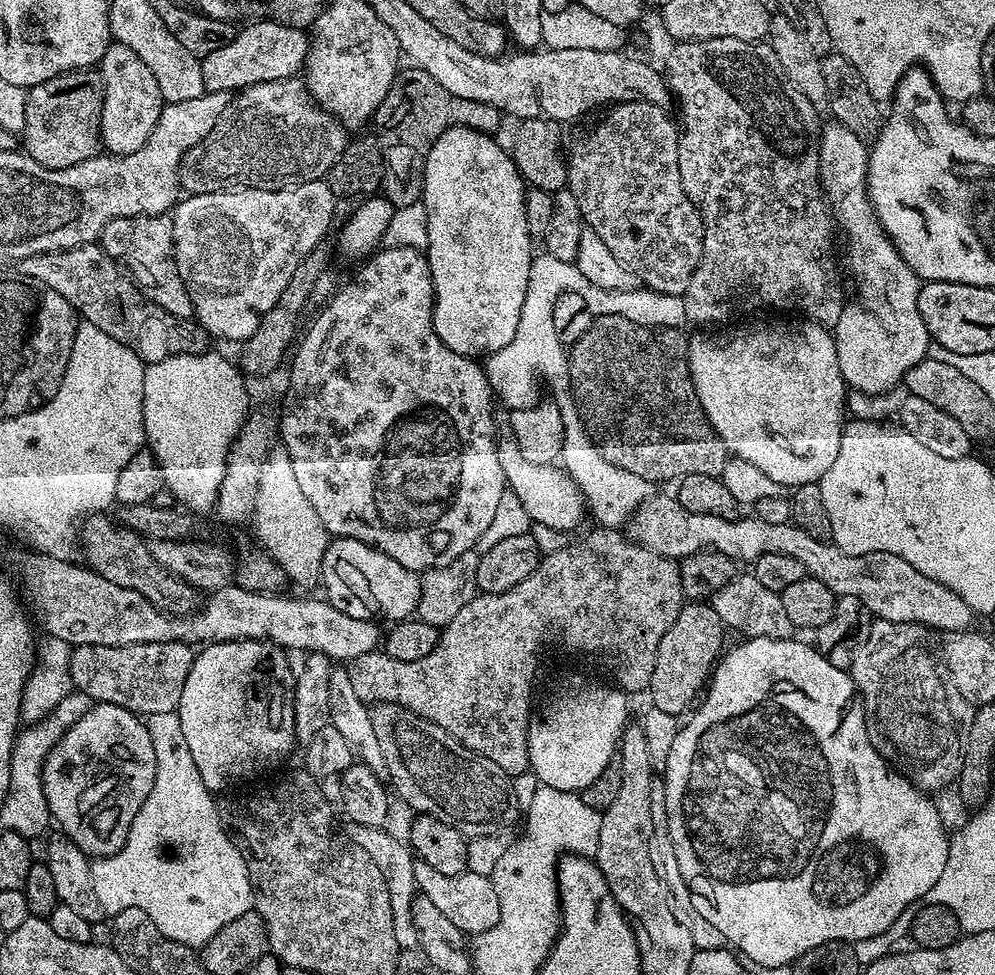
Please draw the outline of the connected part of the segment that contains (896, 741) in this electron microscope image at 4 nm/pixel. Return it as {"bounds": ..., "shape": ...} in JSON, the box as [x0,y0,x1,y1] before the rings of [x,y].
{"bounds":[850,620,976,794],"shape":[[[876,620],[868,637],[858,646],[850,669],[860,700],[864,703],[866,730],[870,742],[885,760],[891,762],[918,788],[937,794],[947,784],[955,785],[960,779],[964,748],[968,745],[970,722],[976,708],[962,698],[955,684],[946,679],[938,644],[932,641],[933,629],[927,624]]]}

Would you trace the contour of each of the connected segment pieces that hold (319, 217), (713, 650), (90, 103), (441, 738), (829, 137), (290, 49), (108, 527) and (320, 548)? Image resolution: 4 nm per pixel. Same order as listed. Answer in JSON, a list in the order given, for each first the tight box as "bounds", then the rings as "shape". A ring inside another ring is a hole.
[{"bounds":[170,180,338,342],"shape":[[[307,180],[305,184],[299,184],[293,188],[283,188],[282,190],[238,188],[230,192],[207,192],[197,196],[188,194],[175,205],[170,216],[172,221],[172,256],[176,260],[178,274],[192,299],[192,311],[195,319],[208,331],[209,337],[221,336],[224,340],[243,342],[246,338],[250,338],[250,334],[254,334],[254,330],[258,330],[266,310],[270,310],[270,306],[274,306],[274,302],[278,302],[282,290],[286,290],[286,282],[290,282],[294,270],[298,270],[298,262],[305,260],[310,254],[310,250],[314,250],[314,246],[318,246],[327,237],[324,235],[327,234],[328,227],[332,224],[332,215],[336,212],[336,204],[338,204],[338,197],[332,193],[327,182],[324,180]]]},{"bounds":[646,602,725,718],"shape":[[[688,602],[681,608],[674,626],[662,634],[654,658],[654,678],[650,678],[646,692],[652,695],[651,707],[666,710],[666,714],[677,718],[688,712],[689,701],[694,695],[705,691],[710,677],[721,659],[722,636],[725,630],[722,618],[708,602]]]},{"bounds":[22,68,104,170],"shape":[[[77,68],[75,72],[63,72],[60,76],[50,78],[41,84],[27,89],[26,126],[22,133],[23,151],[34,162],[50,170],[62,170],[66,166],[78,166],[101,151],[102,141],[102,102],[104,101],[104,83],[99,71],[92,68]]]},{"bounds":[370,704,522,838],"shape":[[[397,704],[371,705],[370,722],[374,722],[374,738],[378,738],[378,746],[382,746],[382,758],[386,758],[387,779],[390,784],[392,779],[394,792],[396,787],[397,794],[413,808],[413,813],[442,818],[442,822],[450,822],[450,826],[466,838],[500,836],[507,828],[517,827],[522,816],[522,804],[516,801],[518,793],[502,766],[494,766],[490,758],[462,746],[433,720],[422,718]]]},{"bounds":[820,123,930,396],"shape":[[[831,123],[820,129],[820,186],[843,239],[848,239],[846,268],[850,276],[852,271],[860,295],[860,304],[845,303],[834,325],[838,366],[849,389],[882,396],[927,357],[930,337],[918,310],[922,281],[892,245],[872,209],[868,197],[869,145],[846,130],[844,124]]]},{"bounds":[200,18,310,94],"shape":[[[271,18],[256,20],[241,27],[234,42],[226,42],[219,50],[206,54],[200,60],[202,86],[206,92],[233,94],[267,80],[290,80],[303,69],[308,60],[310,36],[303,28],[291,28]]]},{"bounds":[79,514,198,614],"shape":[[[93,514],[83,521],[79,543],[87,567],[102,578],[114,582],[114,586],[126,586],[126,590],[136,590],[162,612],[187,614],[198,607],[197,589],[184,580],[177,580],[157,562],[145,537],[128,528],[117,527],[108,514]],[[113,524],[113,525],[112,525]]]},{"bounds":[250,446,330,588],"shape":[[[283,446],[269,449],[260,470],[256,501],[250,521],[250,528],[256,531],[256,540],[263,551],[288,575],[289,581],[300,588],[312,588],[321,583],[324,575],[324,555],[330,543],[327,530],[318,519],[314,506],[298,490],[294,478],[294,466]]]}]

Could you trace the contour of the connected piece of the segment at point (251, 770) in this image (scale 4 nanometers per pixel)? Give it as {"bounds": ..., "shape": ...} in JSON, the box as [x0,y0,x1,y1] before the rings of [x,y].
{"bounds":[177,640,297,792],"shape":[[[231,640],[205,645],[193,657],[177,712],[190,754],[197,763],[202,780],[213,792],[218,792],[228,780],[242,780],[276,767],[297,744],[293,720],[296,672],[287,656],[285,649],[265,640]]]}

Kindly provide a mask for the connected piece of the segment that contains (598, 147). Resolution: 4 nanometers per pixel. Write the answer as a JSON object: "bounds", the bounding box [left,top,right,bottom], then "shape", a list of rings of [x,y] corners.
{"bounds":[567,100,704,295],"shape":[[[635,100],[629,104],[617,104],[607,109],[608,117],[593,130],[588,136],[585,144],[580,144],[567,157],[568,183],[567,191],[574,194],[574,198],[578,198],[578,210],[582,214],[585,225],[594,230],[594,234],[598,234],[598,238],[602,238],[602,242],[606,242],[606,246],[610,246],[610,254],[614,254],[614,258],[618,258],[618,262],[622,262],[622,266],[626,266],[631,272],[636,273],[636,279],[641,285],[647,286],[653,292],[661,292],[662,294],[681,295],[686,286],[690,286],[690,278],[694,274],[694,270],[698,266],[698,262],[704,256],[704,223],[700,217],[700,212],[694,206],[694,202],[690,202],[690,198],[686,194],[686,190],[682,186],[682,174],[678,174],[678,146],[680,145],[680,134],[678,124],[675,119],[672,120],[664,113],[665,109],[658,104],[651,104],[645,100]]]}

